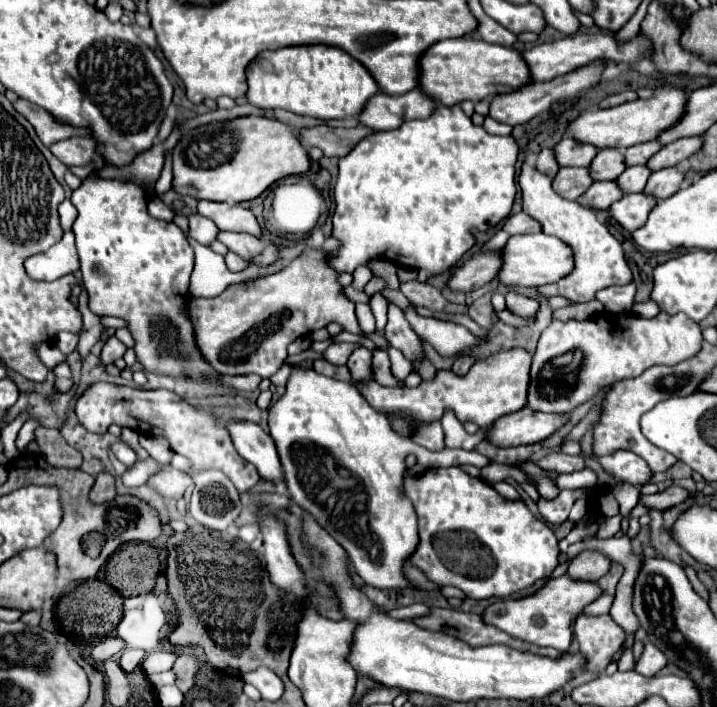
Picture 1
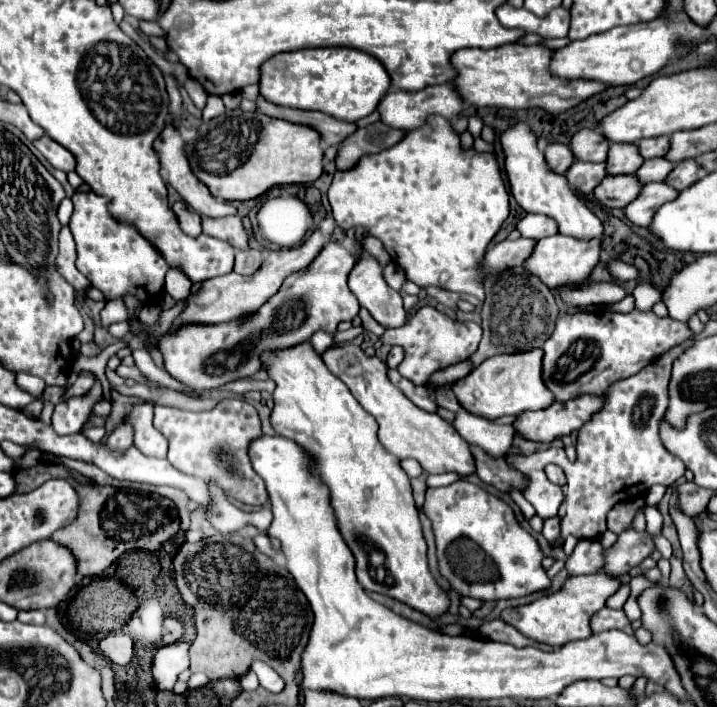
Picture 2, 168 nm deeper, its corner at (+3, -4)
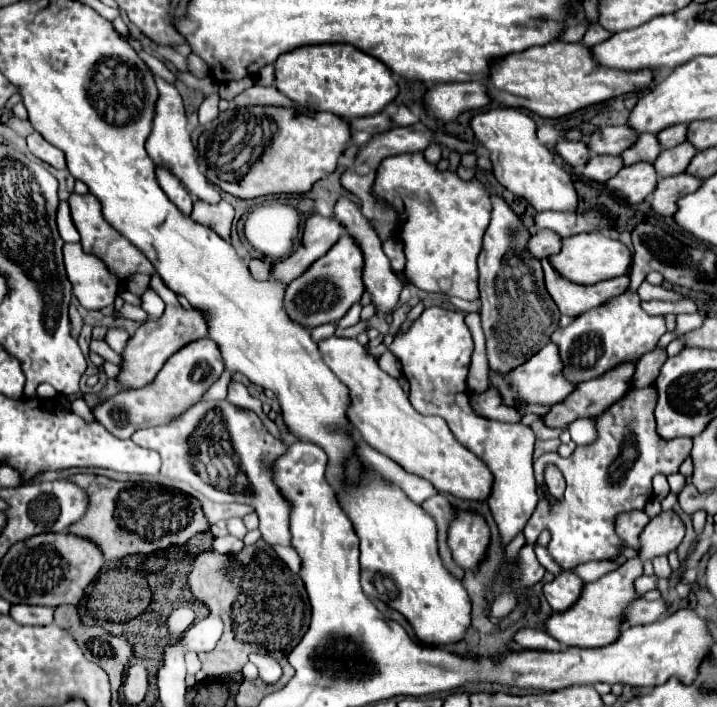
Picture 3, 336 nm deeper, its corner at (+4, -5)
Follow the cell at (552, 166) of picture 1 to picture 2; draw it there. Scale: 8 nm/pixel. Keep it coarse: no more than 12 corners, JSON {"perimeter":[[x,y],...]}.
{"perimeter":[[550,143],[544,149],[552,171],[566,173],[574,153],[564,143]]}

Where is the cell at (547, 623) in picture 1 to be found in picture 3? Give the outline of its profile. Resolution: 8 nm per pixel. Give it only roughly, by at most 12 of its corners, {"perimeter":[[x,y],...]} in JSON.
{"perimeter":[[633,558],[587,582],[543,628],[563,646],[599,648],[619,636],[643,574]]}

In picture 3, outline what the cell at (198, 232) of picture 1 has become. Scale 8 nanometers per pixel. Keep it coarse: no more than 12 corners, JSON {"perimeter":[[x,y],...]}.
{"perimeter":[[167,170],[157,180],[167,198],[189,216],[193,200],[183,184]]}

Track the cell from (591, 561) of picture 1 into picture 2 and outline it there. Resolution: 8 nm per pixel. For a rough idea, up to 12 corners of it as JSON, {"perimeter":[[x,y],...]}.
{"perimeter":[[626,529],[606,549],[610,575],[626,575],[654,553],[654,535]]}

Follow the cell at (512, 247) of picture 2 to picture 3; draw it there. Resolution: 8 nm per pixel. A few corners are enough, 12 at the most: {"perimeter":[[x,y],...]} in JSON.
{"perimeter":[[541,230],[529,238],[527,250],[537,260],[557,254],[561,236]]}

